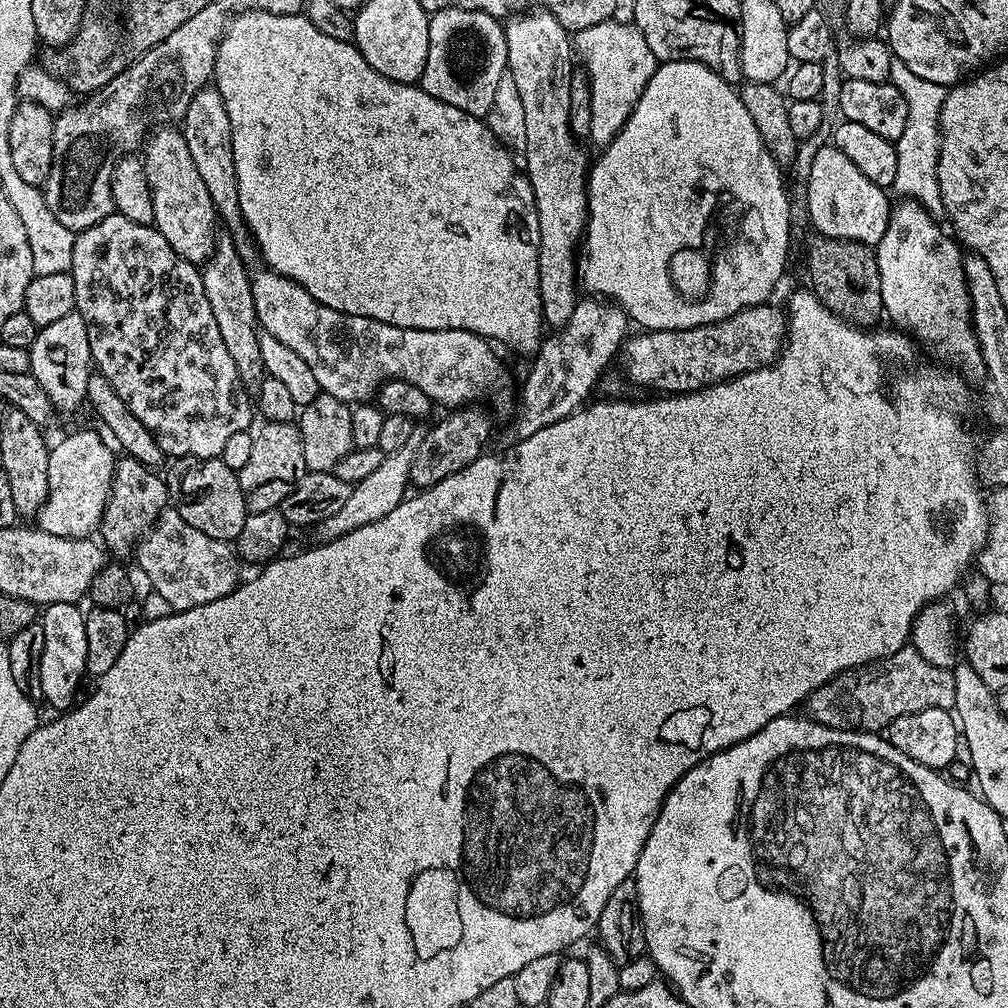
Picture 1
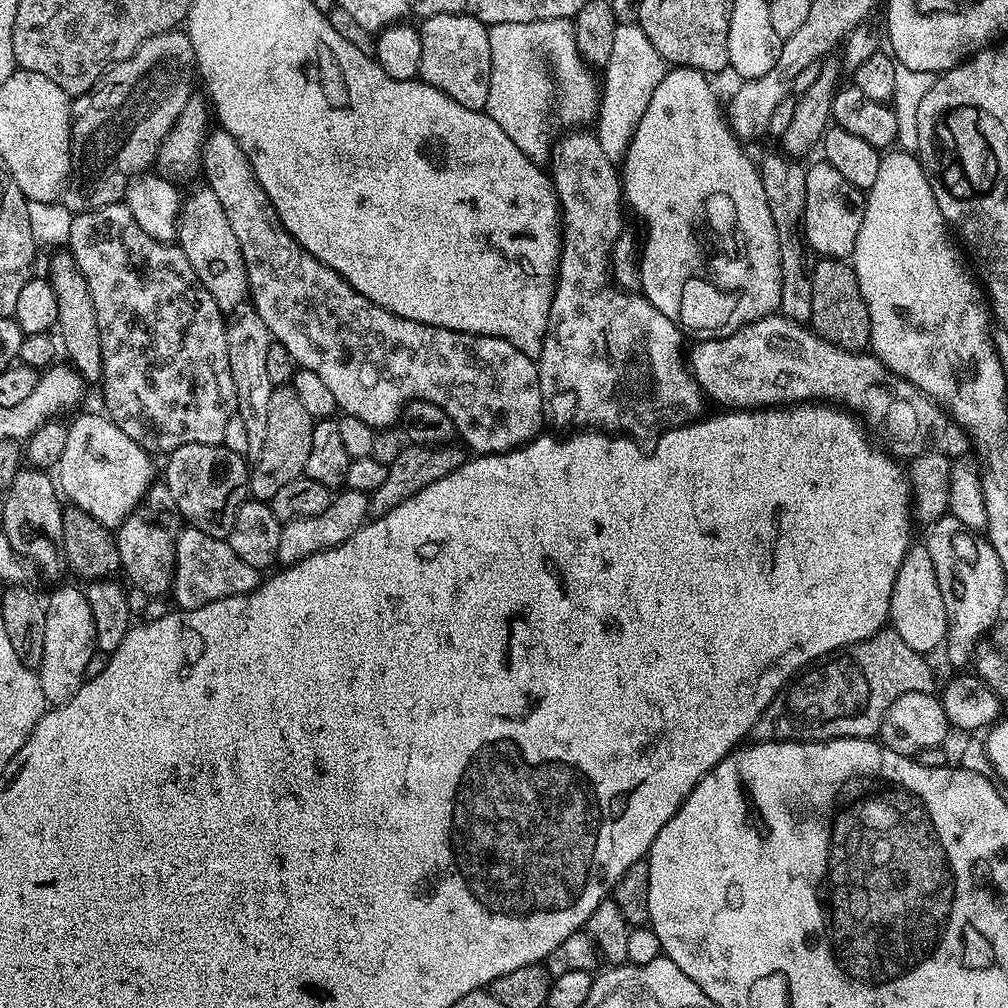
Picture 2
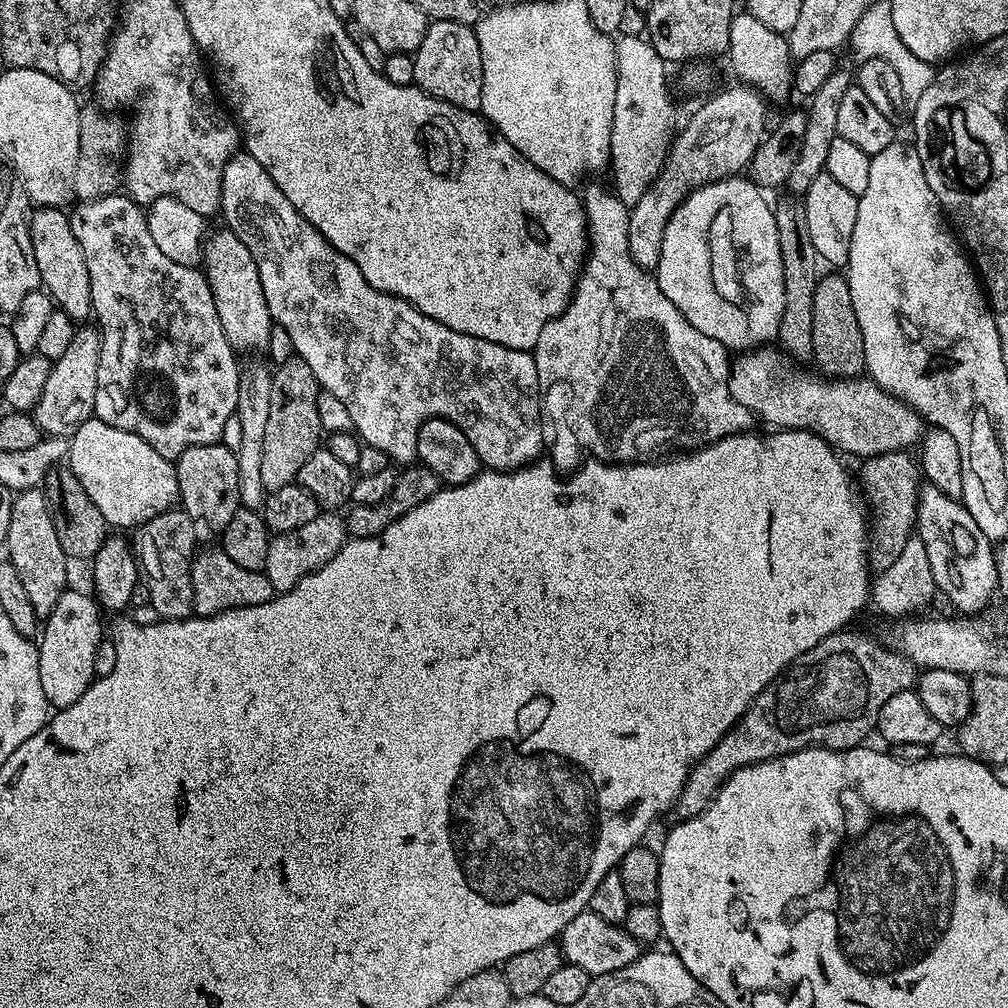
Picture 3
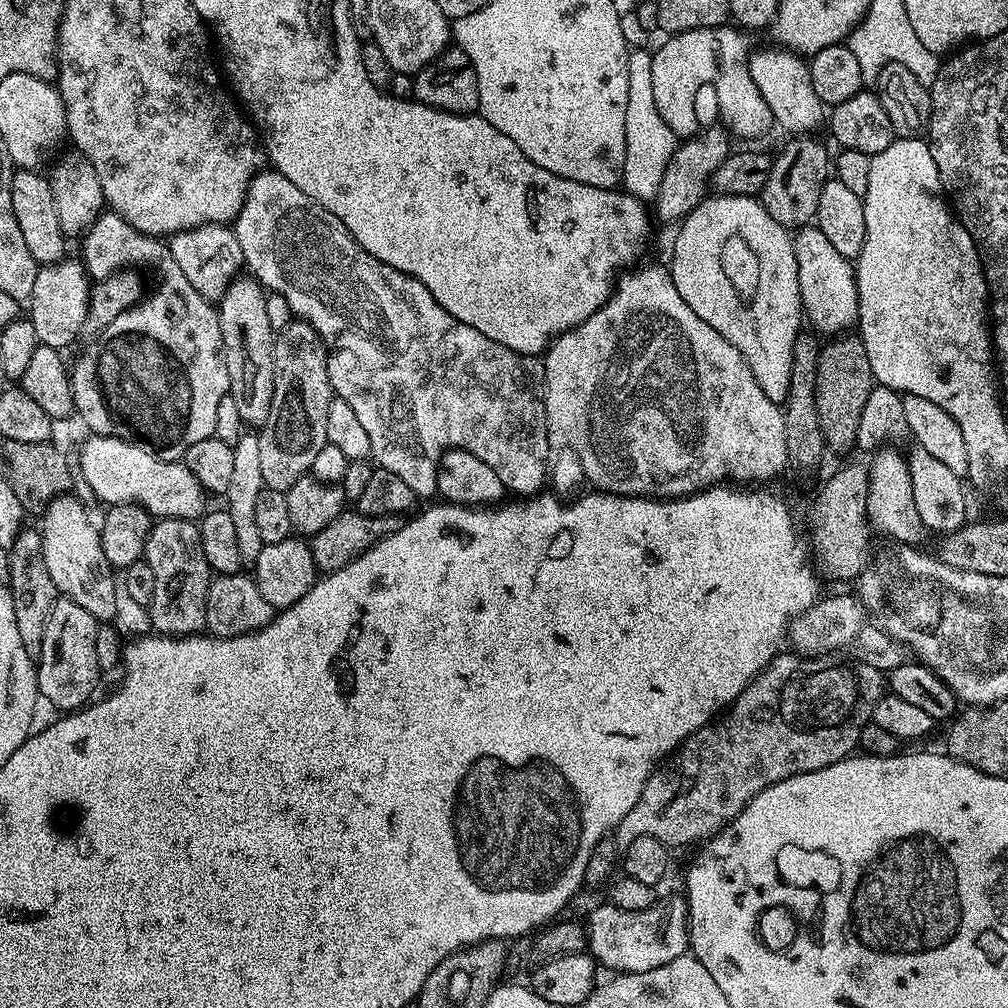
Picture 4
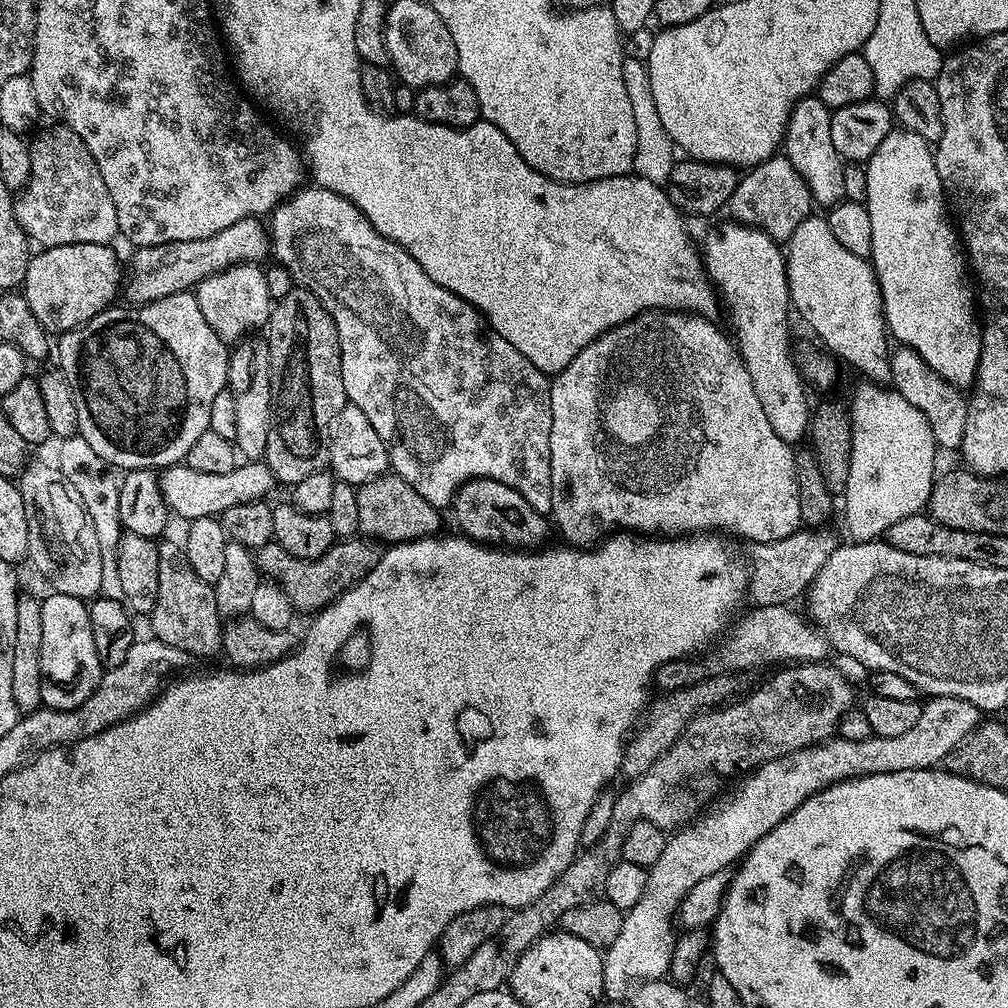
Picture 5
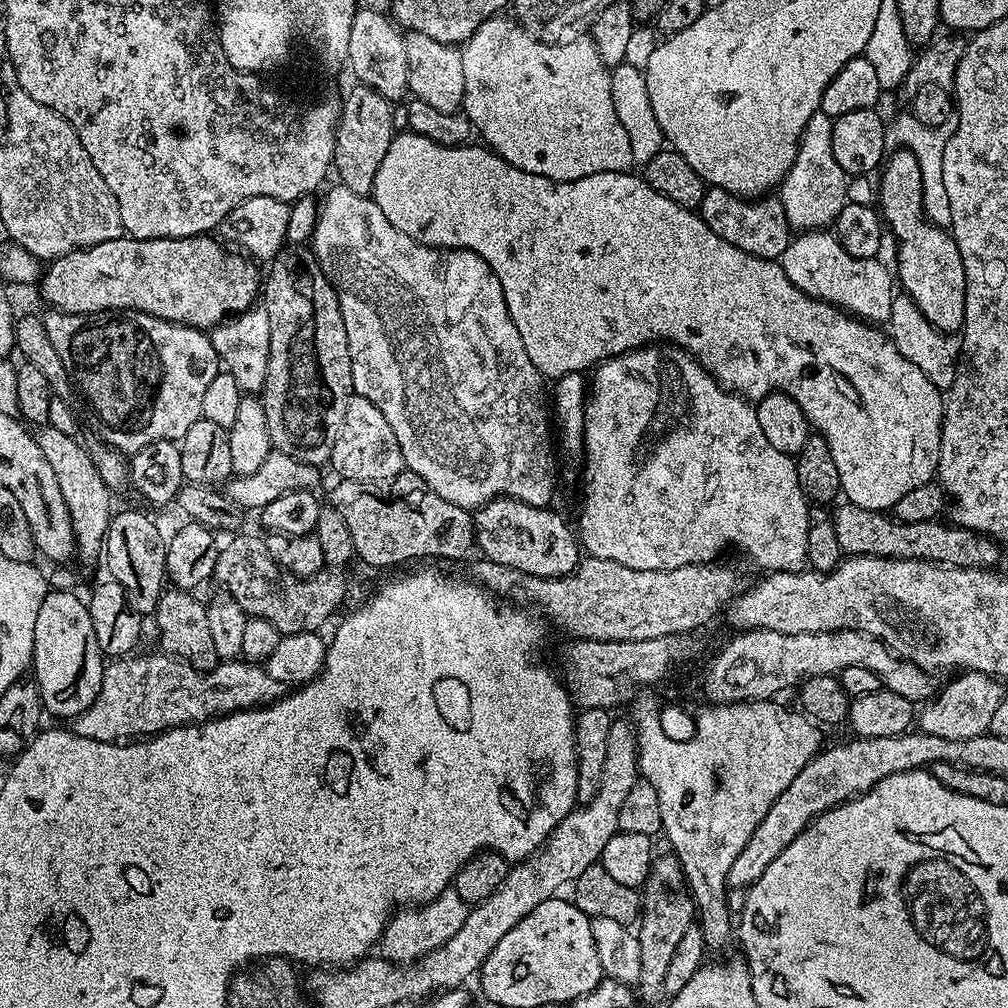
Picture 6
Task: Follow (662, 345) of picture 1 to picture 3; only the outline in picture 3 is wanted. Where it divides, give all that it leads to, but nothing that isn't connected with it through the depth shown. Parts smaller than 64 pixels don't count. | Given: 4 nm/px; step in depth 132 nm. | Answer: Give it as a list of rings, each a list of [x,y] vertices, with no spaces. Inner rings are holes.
[[[772,346],[744,350],[730,364],[730,394],[742,402],[757,421],[765,420],[776,430],[813,432],[841,453],[849,452],[859,458],[912,450],[921,443],[926,431],[922,417],[871,379],[838,380],[816,370],[807,372],[783,351],[775,350]]]

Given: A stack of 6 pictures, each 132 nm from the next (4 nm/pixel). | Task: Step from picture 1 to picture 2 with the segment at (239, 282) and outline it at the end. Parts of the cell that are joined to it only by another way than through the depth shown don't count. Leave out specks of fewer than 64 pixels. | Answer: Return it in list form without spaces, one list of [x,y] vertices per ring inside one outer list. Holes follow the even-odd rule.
[[[252,308],[239,311],[237,316],[229,319],[225,328],[227,354],[236,392],[237,416],[245,423],[249,442],[260,444],[266,437],[268,405],[274,389],[274,382],[270,376],[270,354],[272,346],[274,347],[274,339],[264,321]]]

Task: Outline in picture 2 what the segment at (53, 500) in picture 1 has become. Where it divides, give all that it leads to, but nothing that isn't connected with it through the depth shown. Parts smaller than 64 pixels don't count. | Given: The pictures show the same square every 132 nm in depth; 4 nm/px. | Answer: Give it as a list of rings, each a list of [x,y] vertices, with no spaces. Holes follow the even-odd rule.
[[[99,415],[80,416],[73,424],[67,425],[66,450],[62,450],[54,476],[63,499],[71,507],[80,508],[107,528],[115,530],[152,487],[153,457],[134,442],[134,438],[126,438],[126,434],[107,415]]]

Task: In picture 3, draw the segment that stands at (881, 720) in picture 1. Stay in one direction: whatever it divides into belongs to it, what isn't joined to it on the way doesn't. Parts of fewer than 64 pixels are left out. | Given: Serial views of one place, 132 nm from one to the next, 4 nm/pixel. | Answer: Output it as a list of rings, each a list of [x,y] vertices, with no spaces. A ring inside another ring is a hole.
[[[845,630],[842,632],[835,632],[832,636],[827,636],[822,642],[818,642],[818,646],[814,646],[810,650],[806,650],[806,654],[801,656],[800,659],[792,661],[787,668],[784,669],[780,675],[776,676],[765,686],[762,694],[758,694],[758,698],[752,700],[752,704],[741,716],[740,720],[730,731],[720,739],[715,746],[713,746],[699,762],[696,767],[691,769],[688,774],[688,781],[684,783],[683,790],[680,791],[680,798],[676,801],[674,808],[675,811],[680,811],[681,817],[687,818],[689,816],[697,816],[699,812],[705,812],[708,808],[708,803],[716,797],[716,791],[726,783],[727,780],[738,771],[739,768],[745,768],[751,764],[761,764],[767,760],[773,760],[779,756],[785,756],[791,752],[800,752],[803,748],[830,748],[833,750],[843,750],[846,748],[858,748],[865,743],[864,740],[868,735],[873,735],[876,719],[878,718],[878,710],[882,710],[882,706],[886,702],[886,698],[890,698],[899,692],[907,692],[916,683],[918,669],[916,665],[911,664],[908,659],[903,656],[901,652],[896,651],[895,648],[889,646],[887,643],[881,642],[879,644],[876,640],[871,640],[868,636],[859,636],[858,633],[852,632],[853,630]]]

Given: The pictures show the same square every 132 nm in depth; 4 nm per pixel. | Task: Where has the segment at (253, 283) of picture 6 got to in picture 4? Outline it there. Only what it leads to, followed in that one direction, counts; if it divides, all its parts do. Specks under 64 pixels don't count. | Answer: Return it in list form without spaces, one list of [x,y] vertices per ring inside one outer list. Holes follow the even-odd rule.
[[[65,258],[59,264],[43,265],[36,273],[30,297],[30,319],[36,330],[37,341],[46,347],[67,350],[79,338],[84,324],[89,323],[89,295],[90,277],[83,263],[75,264],[72,258]]]

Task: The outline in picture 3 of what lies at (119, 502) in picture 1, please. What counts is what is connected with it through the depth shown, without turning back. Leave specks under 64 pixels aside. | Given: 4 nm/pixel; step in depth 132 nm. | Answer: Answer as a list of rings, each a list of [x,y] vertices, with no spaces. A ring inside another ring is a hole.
[[[169,510],[150,518],[131,533],[130,543],[142,573],[142,582],[149,588],[150,605],[156,609],[160,620],[187,620],[193,615],[192,558],[198,551],[196,528],[198,529],[197,521],[193,520],[187,512]]]

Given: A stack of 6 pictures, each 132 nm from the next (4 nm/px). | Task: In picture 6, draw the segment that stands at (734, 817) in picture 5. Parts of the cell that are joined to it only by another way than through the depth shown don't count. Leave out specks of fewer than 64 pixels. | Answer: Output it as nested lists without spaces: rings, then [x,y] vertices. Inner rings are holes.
[[[961,671],[957,680],[952,680],[944,689],[935,693],[931,702],[925,703],[918,712],[919,731],[934,734],[938,738],[947,740],[965,740],[982,736],[988,732],[990,718],[998,710],[998,702],[1006,694],[999,679],[987,676],[981,672]]]

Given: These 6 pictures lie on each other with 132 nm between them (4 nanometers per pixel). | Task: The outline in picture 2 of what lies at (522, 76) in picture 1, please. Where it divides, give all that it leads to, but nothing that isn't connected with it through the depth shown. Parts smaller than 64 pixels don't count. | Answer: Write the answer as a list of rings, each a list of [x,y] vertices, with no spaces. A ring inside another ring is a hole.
[[[572,132],[569,136],[564,136],[560,141],[553,143],[550,148],[550,181],[552,189],[556,192],[556,203],[560,205],[560,223],[562,225],[562,239],[560,241],[560,267],[556,277],[556,289],[550,302],[550,318],[548,319],[548,333],[544,336],[544,345],[542,354],[538,361],[540,369],[540,393],[546,405],[546,412],[549,417],[552,416],[558,423],[564,424],[567,420],[573,420],[576,426],[608,426],[604,424],[613,424],[615,431],[620,434],[627,434],[632,438],[641,438],[640,436],[649,436],[655,438],[661,432],[682,424],[691,424],[693,420],[701,415],[700,400],[702,393],[697,387],[691,373],[682,363],[680,352],[681,329],[674,321],[666,318],[659,312],[654,305],[645,300],[643,295],[618,294],[622,296],[607,296],[604,292],[596,292],[596,287],[603,282],[604,276],[609,275],[609,255],[610,245],[622,233],[620,227],[620,208],[622,209],[622,185],[618,175],[617,165],[610,158],[606,158],[602,146],[598,146],[598,138],[591,132]]]

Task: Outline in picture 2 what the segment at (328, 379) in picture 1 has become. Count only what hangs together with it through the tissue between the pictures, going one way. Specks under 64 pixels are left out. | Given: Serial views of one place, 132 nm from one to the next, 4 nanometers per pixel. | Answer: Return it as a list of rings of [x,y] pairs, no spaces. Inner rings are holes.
[[[383,308],[380,312],[376,312],[376,328],[380,328],[380,332],[376,332],[376,340],[372,340],[372,344],[376,344],[376,388],[344,388],[344,392],[348,392],[348,396],[340,396],[340,401],[337,402],[337,409],[341,413],[360,418],[373,430],[383,430],[393,427],[399,421],[396,419],[399,418],[400,411],[402,414],[409,402],[427,401],[429,404],[437,404],[453,420],[459,439],[464,439],[465,442],[463,441],[463,443],[469,449],[472,447],[471,451],[476,454],[511,452],[513,448],[522,448],[528,441],[534,440],[541,435],[543,428],[540,427],[543,426],[544,420],[546,421],[546,405],[540,393],[540,369],[537,361],[530,359],[526,354],[522,354],[522,350],[510,346],[510,342],[506,342],[502,338],[476,336],[473,332],[455,332],[449,328],[439,328],[438,326],[407,320],[401,316],[384,316],[386,311]]]

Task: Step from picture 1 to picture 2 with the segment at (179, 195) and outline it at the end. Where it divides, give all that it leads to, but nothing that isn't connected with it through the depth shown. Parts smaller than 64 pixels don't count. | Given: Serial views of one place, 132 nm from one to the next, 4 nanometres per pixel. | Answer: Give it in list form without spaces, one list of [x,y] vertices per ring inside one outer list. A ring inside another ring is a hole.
[[[201,190],[194,193],[189,200],[187,197],[183,201],[176,229],[176,240],[182,254],[186,254],[186,262],[190,262],[198,280],[218,302],[221,312],[230,314],[237,311],[249,295],[247,270],[238,240],[234,238],[234,230],[230,230],[230,224],[226,222],[226,214],[223,213],[218,198],[214,198],[212,192]]]

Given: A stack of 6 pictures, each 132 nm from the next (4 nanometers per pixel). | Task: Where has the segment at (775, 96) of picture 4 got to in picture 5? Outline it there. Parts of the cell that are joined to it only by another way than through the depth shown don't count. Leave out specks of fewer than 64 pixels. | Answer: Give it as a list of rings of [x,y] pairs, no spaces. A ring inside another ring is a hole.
[[[809,94],[792,105],[788,116],[788,129],[784,132],[782,141],[783,155],[798,170],[800,177],[806,182],[813,201],[817,205],[831,206],[845,199],[844,195],[844,166],[838,150],[834,150],[834,141],[830,135],[832,112],[821,102],[819,95]]]

